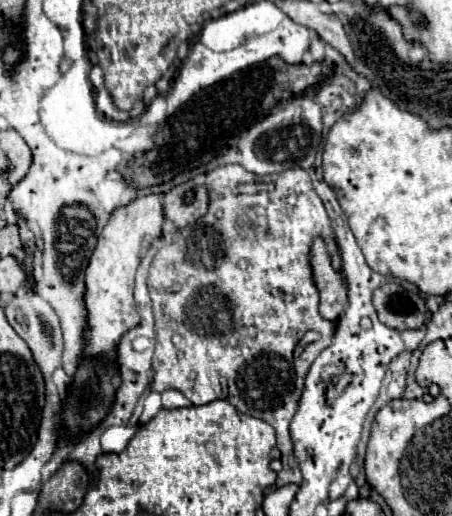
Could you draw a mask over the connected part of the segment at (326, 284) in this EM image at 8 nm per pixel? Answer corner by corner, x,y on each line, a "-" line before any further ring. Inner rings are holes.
316,238
312,244
312,276
320,292
320,314
326,320
336,320
342,314
346,302
346,286
338,270
334,270
326,242

